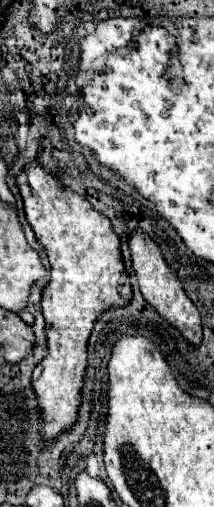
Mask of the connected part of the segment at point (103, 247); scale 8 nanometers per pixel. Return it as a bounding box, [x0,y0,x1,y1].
[16,160,132,440]

